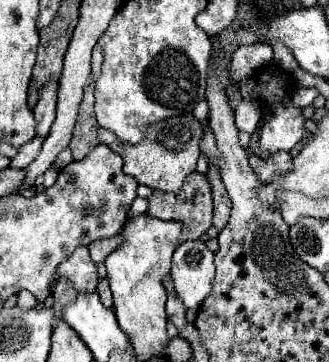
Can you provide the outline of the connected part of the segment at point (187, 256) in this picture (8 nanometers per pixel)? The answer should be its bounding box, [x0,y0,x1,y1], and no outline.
[172,240,214,308]

